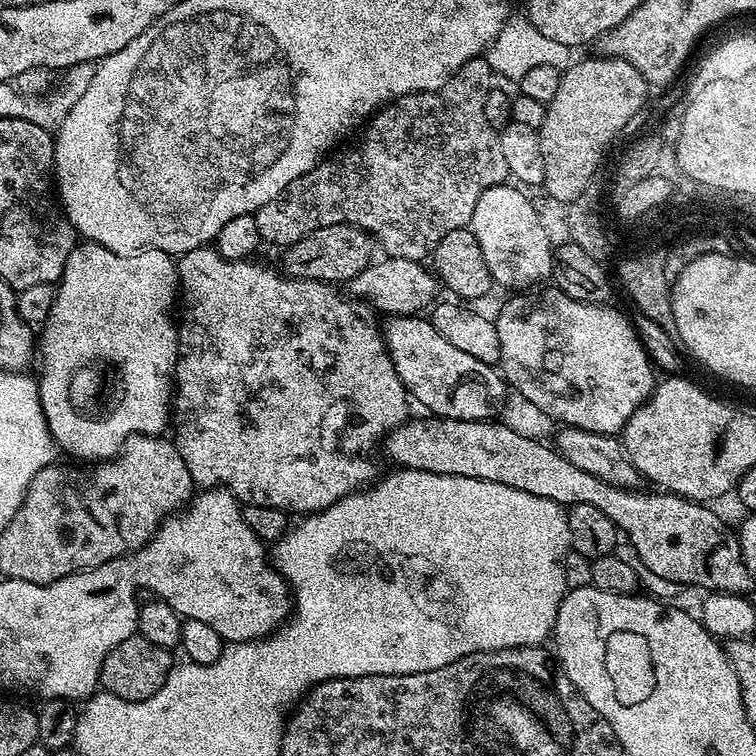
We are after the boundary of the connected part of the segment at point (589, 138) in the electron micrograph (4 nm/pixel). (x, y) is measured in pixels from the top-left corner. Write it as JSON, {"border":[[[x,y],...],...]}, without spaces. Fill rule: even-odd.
{"border":[[[599,58],[600,60],[580,60],[563,69],[558,91],[552,101],[546,105],[546,118],[542,118],[542,126],[538,130],[540,150],[542,152],[542,170],[544,171],[543,191],[557,205],[567,206],[586,187],[589,172],[595,168],[596,157],[605,141],[612,136],[620,125],[632,116],[632,112],[641,111],[648,100],[650,85],[642,74],[630,62],[615,58]]]}

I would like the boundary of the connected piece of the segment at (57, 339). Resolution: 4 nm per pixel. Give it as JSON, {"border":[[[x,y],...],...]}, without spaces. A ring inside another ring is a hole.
{"border":[[[80,242],[77,243],[76,248],[70,254],[70,258],[66,262],[66,270],[60,275],[58,283],[55,285],[56,297],[53,300],[52,309],[49,310],[48,316],[42,323],[42,327],[38,332],[38,364],[40,360],[40,376],[38,375],[38,383],[40,385],[40,401],[42,402],[42,410],[44,411],[44,417],[48,423],[48,429],[52,435],[52,442],[56,445],[57,449],[61,453],[64,452],[65,457],[71,458],[76,462],[99,462],[101,460],[110,460],[112,457],[117,456],[120,449],[123,448],[125,442],[131,438],[131,436],[158,436],[161,435],[165,430],[164,427],[169,427],[170,424],[170,413],[173,411],[174,404],[174,377],[176,374],[176,361],[178,359],[178,324],[174,319],[174,309],[178,304],[178,277],[176,274],[177,261],[173,259],[167,252],[158,252],[155,250],[145,250],[142,252],[134,252],[131,256],[123,256],[117,252],[111,252],[103,248],[101,244],[94,244],[91,242]]]}

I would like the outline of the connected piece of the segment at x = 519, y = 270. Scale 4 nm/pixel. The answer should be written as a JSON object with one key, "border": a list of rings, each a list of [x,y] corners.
{"border":[[[503,184],[484,191],[478,198],[470,227],[482,247],[493,281],[499,287],[512,288],[508,290],[524,290],[537,285],[537,280],[546,280],[554,257],[554,242],[548,236],[543,217],[534,210],[531,197],[514,187]]]}

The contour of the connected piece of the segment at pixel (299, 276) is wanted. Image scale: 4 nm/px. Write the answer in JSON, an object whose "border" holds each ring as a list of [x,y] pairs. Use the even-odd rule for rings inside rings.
{"border":[[[353,224],[322,226],[306,234],[306,238],[298,238],[298,242],[283,249],[282,272],[285,276],[293,276],[295,280],[317,280],[336,286],[357,276],[362,270],[366,270],[368,264],[373,263],[372,247],[374,248],[372,237]]]}

